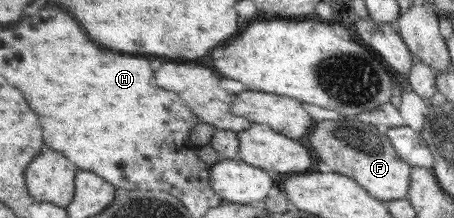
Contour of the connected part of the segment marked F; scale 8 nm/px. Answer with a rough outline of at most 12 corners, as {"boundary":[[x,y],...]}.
{"boundary":[[315,123],[305,141],[374,198],[408,197],[412,165],[376,126]]}

